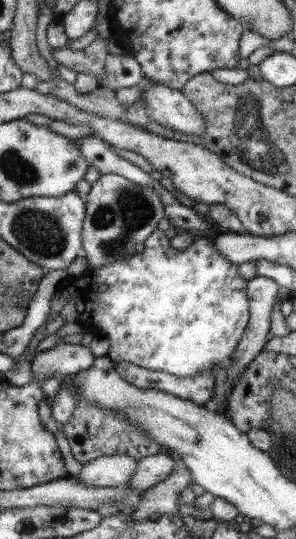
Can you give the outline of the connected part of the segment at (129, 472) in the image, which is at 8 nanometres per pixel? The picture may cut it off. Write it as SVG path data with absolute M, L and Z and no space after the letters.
M102 456L82 464L80 474L74 478L86 486L122 488L138 470L138 462L130 456Z

